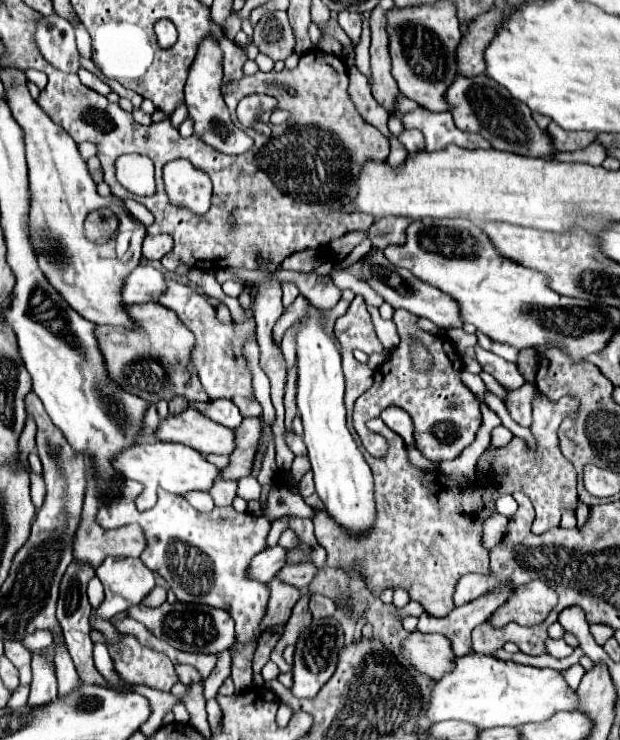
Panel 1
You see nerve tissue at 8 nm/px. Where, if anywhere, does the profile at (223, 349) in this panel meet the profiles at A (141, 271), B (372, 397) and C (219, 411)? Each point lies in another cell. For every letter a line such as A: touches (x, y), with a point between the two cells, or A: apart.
A: touches (164, 290)
B: apart
C: touches (232, 401)

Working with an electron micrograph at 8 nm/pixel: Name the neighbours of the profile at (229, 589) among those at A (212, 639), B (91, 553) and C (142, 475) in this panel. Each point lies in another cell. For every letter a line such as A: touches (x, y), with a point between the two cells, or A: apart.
A: touches (216, 607)
B: touches (98, 522)
C: touches (158, 498)

